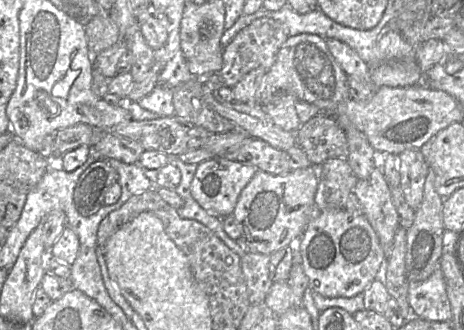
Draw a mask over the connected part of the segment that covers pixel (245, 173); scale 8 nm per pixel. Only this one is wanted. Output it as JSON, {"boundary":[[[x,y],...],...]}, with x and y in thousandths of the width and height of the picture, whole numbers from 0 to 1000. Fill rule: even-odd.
{"boundary":[[[461,476],[425,500],[412,552],[412,588],[418,606],[450,645],[472,658],[500,652],[522,576],[554,521],[539,497],[522,497],[481,476]]]}

